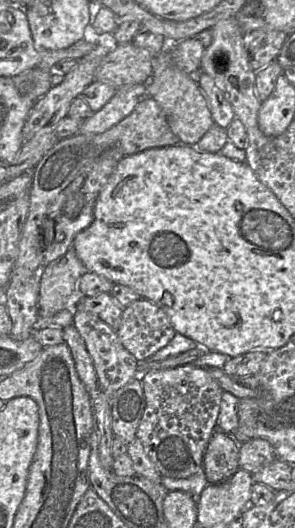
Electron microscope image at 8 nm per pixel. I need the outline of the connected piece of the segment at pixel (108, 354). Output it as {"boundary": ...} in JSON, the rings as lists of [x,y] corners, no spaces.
{"boundary":[[[74,308],[72,324],[83,338],[86,349],[92,358],[97,375],[98,389],[112,400],[115,393],[130,379],[139,376],[139,362],[124,348],[116,331],[94,313]]]}

